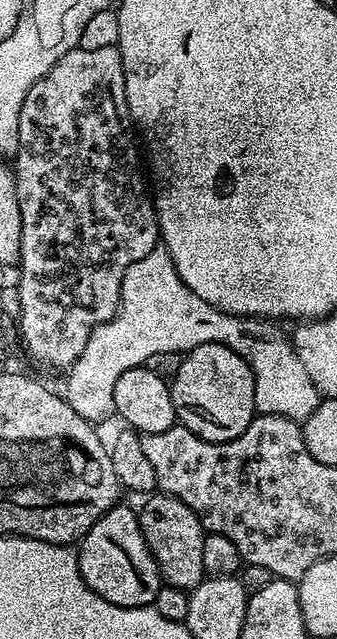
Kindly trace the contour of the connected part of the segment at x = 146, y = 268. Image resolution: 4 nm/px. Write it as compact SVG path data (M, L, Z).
M159 245L152 249L140 261L128 265L122 282L122 296L118 302L118 314L109 323L101 323L88 337L88 345L84 345L84 353L69 368L66 379L66 391L64 398L80 417L84 417L89 423L101 424L101 419L115 414L114 394L116 393L116 381L128 373L128 369L141 367L152 353L185 353L196 349L200 345L209 343L223 343L228 349L232 349L248 365L254 374L256 385L255 412L259 415L283 415L289 419L305 421L306 418L318 408L320 396L316 385L312 383L312 377L308 377L308 369L304 369L303 362L294 352L293 342L282 331L277 331L273 322L261 317L248 315L230 315L218 307L208 305L208 301L200 301L184 281L176 273L176 265L166 248Z

